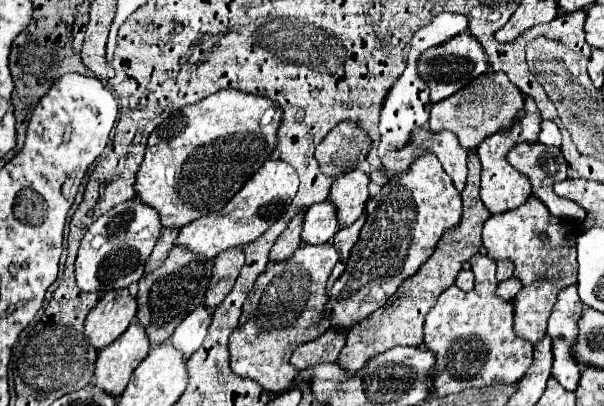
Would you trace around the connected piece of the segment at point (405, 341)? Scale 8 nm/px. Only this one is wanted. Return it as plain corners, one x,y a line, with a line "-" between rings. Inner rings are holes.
472,149
472,155
468,155
468,181
462,191
464,213
460,217
460,223
452,231
446,231
442,235
440,243
434,247
434,253
428,257
424,267
420,267
416,275
408,277
402,283
402,287
396,291
396,295
392,295
386,301
384,307
376,309
368,319
364,319
362,323
354,325
352,331
348,331
346,345
336,361
340,367
344,367
344,371
354,375
354,371
360,371
374,355
380,355
398,345
420,347
424,343
424,327
422,327
424,315
432,309
432,303
436,303
440,293
454,283
458,271
462,269
462,263
468,261
472,255
476,255
482,247
482,227
490,219
490,211
484,207
478,193
480,193
480,157
476,149

